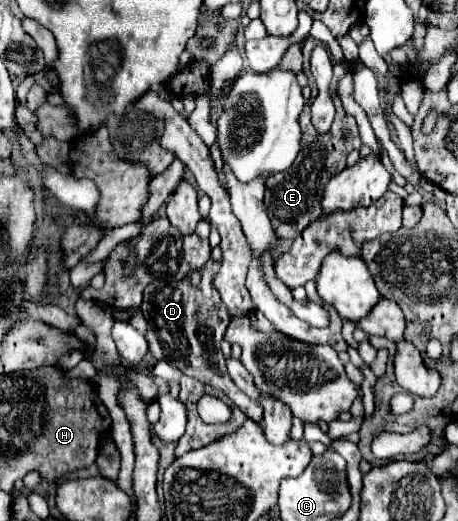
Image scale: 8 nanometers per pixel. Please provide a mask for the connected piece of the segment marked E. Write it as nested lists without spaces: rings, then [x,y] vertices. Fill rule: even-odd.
[[[308,37],[303,47],[303,72],[307,75],[309,79],[308,85],[311,87],[311,98],[304,106],[301,115],[299,115],[299,125],[301,125],[301,131],[303,131],[303,149],[299,151],[299,157],[297,157],[297,161],[295,161],[293,169],[289,169],[287,173],[271,173],[271,177],[265,179],[265,199],[263,199],[263,203],[265,203],[267,215],[271,217],[271,223],[275,225],[275,235],[279,237],[279,241],[275,241],[275,247],[277,247],[281,241],[285,241],[285,239],[295,239],[311,221],[319,219],[319,213],[323,211],[323,209],[321,209],[321,199],[323,199],[325,183],[329,181],[329,177],[333,177],[333,175],[337,175],[339,171],[345,169],[345,157],[347,157],[347,153],[349,153],[353,147],[357,147],[357,145],[361,143],[359,133],[357,133],[355,119],[343,111],[337,91],[339,79],[345,74],[347,65],[333,65],[333,80],[331,82],[329,95],[331,95],[331,99],[333,99],[333,103],[335,103],[337,115],[335,115],[331,129],[329,129],[327,133],[319,133],[319,131],[313,127],[313,123],[311,123],[310,107],[318,94],[318,88],[314,79],[311,77],[309,61],[311,52],[318,43],[318,41]]]

